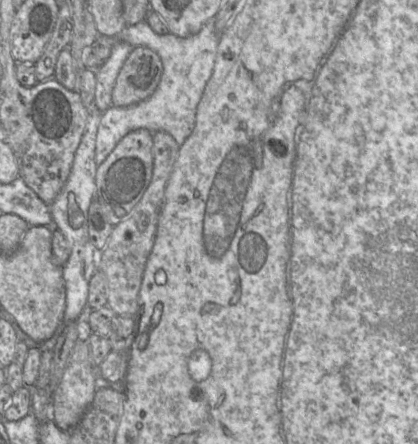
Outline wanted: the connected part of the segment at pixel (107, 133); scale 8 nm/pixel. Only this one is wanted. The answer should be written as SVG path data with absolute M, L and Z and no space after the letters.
M214 18L209 20L197 34L186 38L172 33L157 34L146 20L127 26L117 37L99 34L95 44L113 46L116 41L124 41L132 47L150 48L160 57L163 71L156 90L149 98L125 107L111 105L102 113L95 145L97 166L107 158L127 133L139 128L151 132L165 131L179 146L184 143L194 129L197 105L213 72L219 38L220 34L214 26Z

